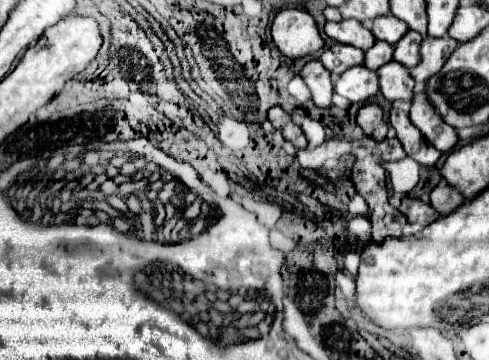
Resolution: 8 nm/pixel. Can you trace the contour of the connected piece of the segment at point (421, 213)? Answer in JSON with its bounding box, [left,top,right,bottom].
[399,198,439,226]

